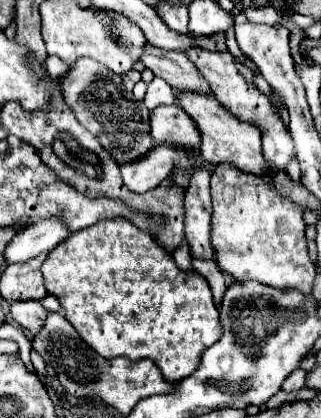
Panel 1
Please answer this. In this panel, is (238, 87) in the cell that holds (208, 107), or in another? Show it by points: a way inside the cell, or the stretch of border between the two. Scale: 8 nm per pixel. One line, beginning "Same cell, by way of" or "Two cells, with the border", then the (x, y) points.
Two cells, with the border (210, 94), (236, 119), (255, 125), (260, 130), (262, 155), (269, 163)

